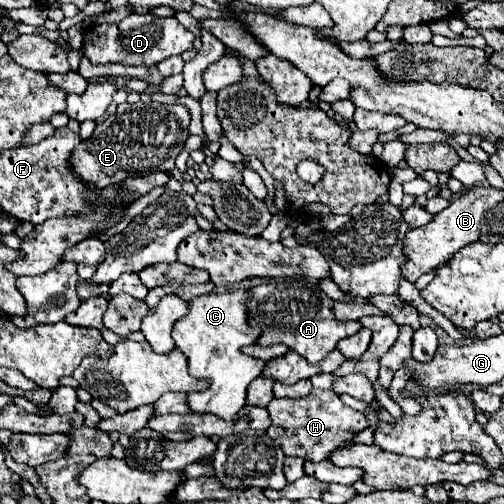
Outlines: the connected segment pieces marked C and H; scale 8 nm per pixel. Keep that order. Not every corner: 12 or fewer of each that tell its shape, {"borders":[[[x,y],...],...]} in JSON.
{"borders":[[[248,291],[200,295],[172,329],[192,413],[230,421],[264,361],[242,355],[260,331]],[[334,391],[272,399],[268,437],[328,459],[368,427]]]}

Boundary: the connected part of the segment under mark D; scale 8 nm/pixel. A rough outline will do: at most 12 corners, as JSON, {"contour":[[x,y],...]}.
{"contour":[[178,19],[90,23],[90,63],[152,67],[192,49]]}

